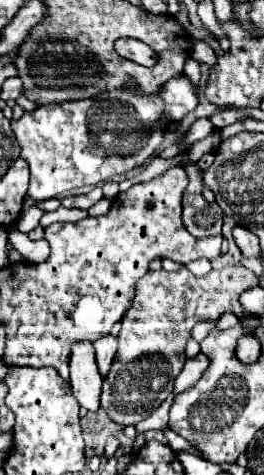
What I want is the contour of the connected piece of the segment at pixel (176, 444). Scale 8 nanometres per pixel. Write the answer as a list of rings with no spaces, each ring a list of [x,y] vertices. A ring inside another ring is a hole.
[[[164,428],[162,430],[164,432],[164,436],[168,438],[168,446],[172,448],[172,450],[176,450],[176,452],[180,452],[180,450],[186,450],[186,452],[192,452],[192,454],[196,454],[196,456],[200,456],[196,450],[192,450],[192,446],[182,438],[182,436],[176,436],[170,428]]]

